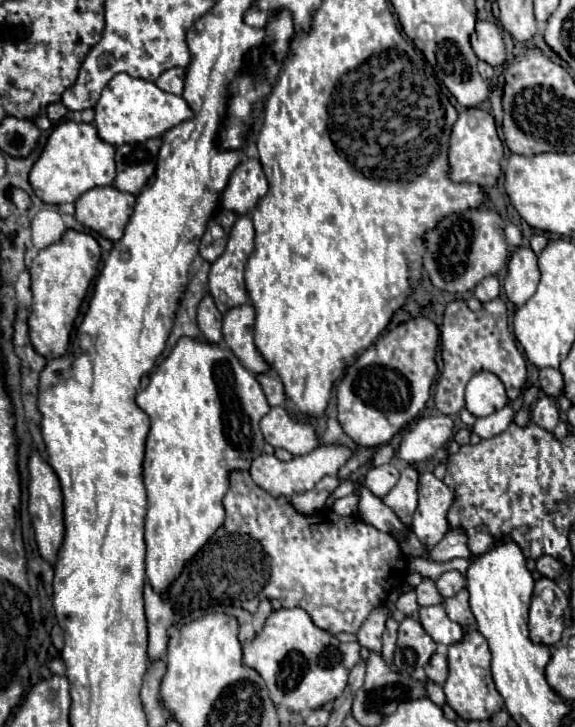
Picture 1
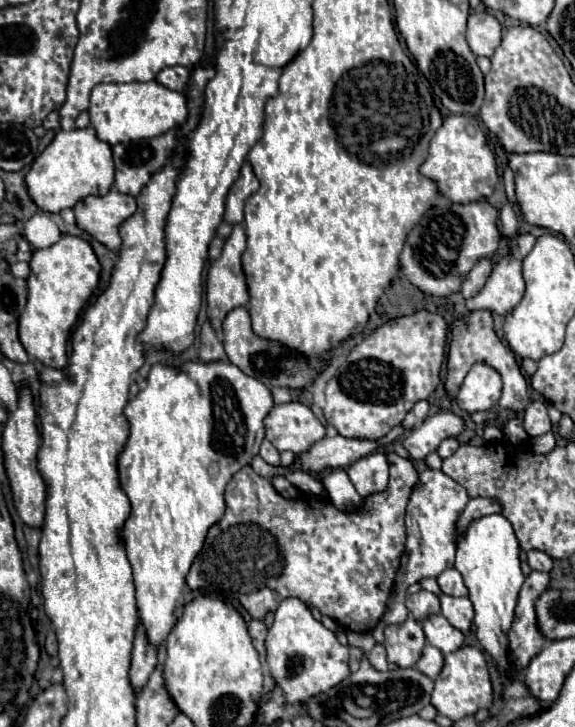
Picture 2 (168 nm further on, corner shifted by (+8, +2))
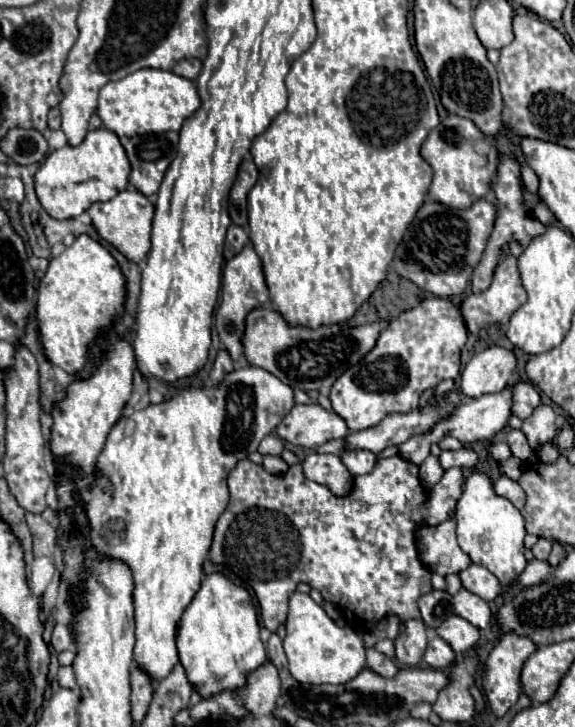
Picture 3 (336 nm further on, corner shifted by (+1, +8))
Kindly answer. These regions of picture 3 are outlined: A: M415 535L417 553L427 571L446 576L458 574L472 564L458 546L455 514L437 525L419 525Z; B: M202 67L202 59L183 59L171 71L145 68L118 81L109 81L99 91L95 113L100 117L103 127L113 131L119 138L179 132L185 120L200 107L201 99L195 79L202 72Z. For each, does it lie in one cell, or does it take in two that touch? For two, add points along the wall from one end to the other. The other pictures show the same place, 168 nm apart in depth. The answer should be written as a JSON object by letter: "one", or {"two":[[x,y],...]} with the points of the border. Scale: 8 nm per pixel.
{"A":"one","B":{"two":[[171,69],[175,74],[194,81]]}}

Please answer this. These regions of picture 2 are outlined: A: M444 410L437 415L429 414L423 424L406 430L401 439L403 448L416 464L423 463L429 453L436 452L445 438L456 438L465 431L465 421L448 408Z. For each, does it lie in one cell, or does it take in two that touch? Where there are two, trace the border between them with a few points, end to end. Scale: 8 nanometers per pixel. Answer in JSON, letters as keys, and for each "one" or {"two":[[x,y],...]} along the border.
{"A":"one"}

